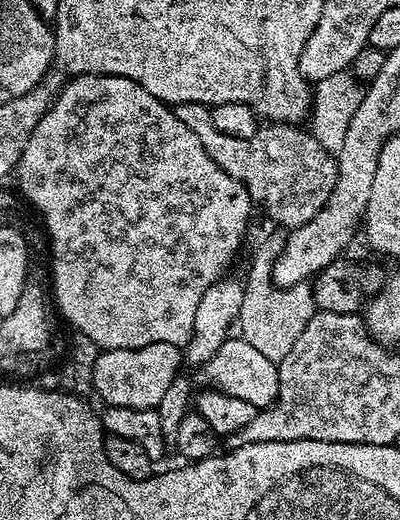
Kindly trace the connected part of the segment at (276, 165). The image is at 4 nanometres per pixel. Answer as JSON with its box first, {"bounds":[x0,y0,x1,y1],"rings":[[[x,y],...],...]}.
{"bounds":[174,102,330,228],"rings":[[[179,102],[174,105],[174,115],[199,140],[205,152],[223,171],[228,172],[235,180],[243,184],[252,201],[265,208],[266,212],[279,224],[294,228],[303,225],[305,212],[299,208],[299,190],[301,182],[295,180],[297,174],[303,172],[321,172],[327,170],[329,164],[325,156],[330,151],[316,140],[308,131],[301,131],[291,124],[276,123],[260,127],[248,139],[235,138],[224,134],[215,127],[211,108],[200,102]]]}

